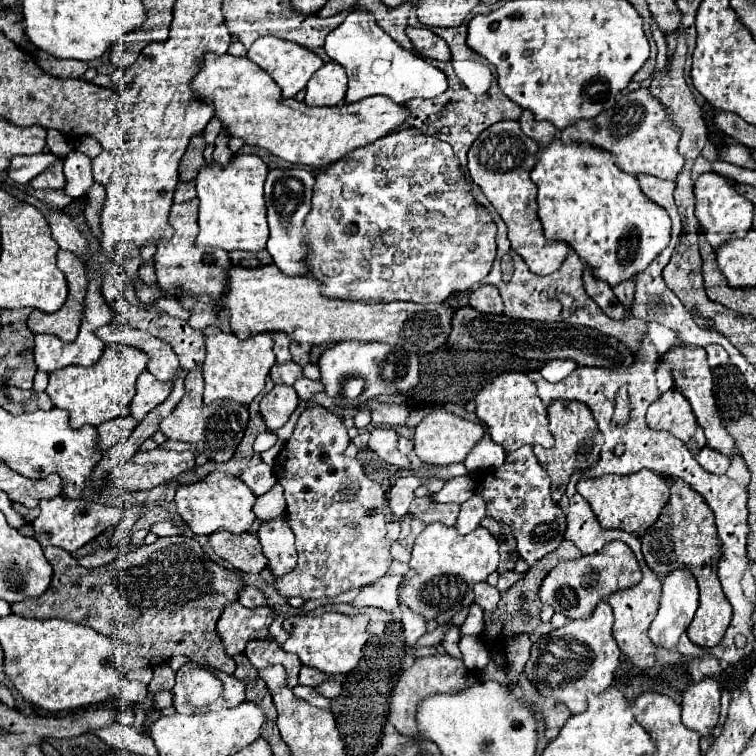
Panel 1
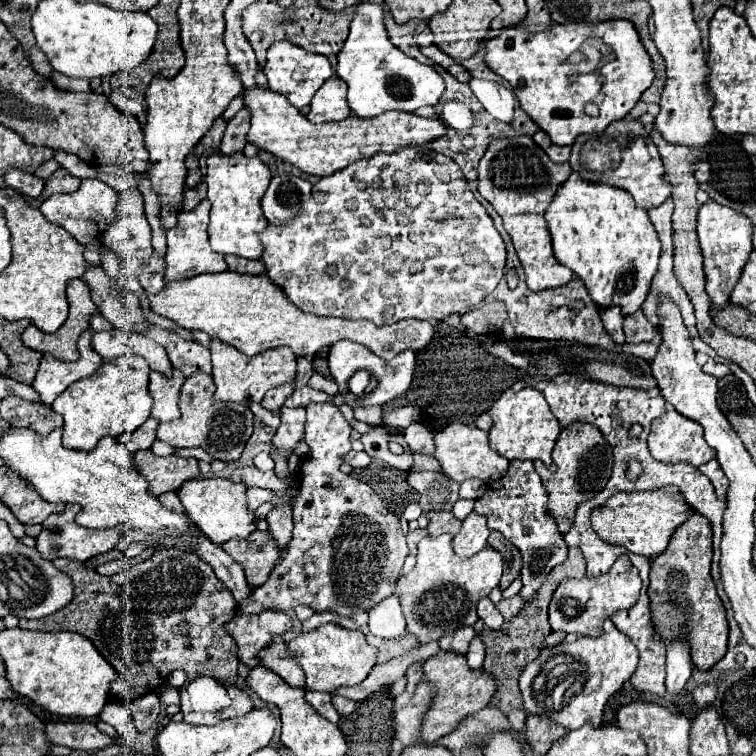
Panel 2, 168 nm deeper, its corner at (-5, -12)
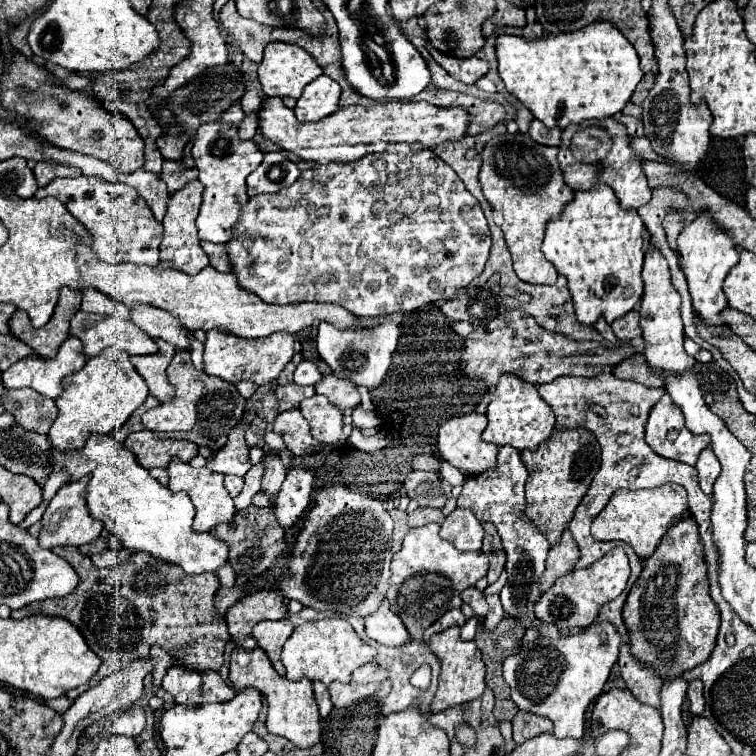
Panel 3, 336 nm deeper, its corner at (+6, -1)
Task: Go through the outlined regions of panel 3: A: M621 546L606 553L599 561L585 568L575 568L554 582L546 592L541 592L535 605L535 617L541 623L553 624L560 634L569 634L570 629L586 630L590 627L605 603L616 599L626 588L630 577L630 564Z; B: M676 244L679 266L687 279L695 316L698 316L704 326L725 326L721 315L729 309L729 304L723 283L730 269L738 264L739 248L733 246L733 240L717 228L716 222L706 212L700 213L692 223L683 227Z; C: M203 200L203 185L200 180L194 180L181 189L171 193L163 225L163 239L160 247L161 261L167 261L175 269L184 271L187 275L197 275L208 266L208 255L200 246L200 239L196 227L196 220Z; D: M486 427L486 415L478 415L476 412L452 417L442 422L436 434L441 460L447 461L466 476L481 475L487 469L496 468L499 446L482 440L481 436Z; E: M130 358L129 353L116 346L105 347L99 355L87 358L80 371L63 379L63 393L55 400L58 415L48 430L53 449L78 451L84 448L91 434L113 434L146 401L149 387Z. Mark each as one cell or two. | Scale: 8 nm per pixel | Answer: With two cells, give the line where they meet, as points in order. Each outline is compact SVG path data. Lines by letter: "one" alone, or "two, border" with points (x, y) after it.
A: one
B: one
C: one
D: one
E: one

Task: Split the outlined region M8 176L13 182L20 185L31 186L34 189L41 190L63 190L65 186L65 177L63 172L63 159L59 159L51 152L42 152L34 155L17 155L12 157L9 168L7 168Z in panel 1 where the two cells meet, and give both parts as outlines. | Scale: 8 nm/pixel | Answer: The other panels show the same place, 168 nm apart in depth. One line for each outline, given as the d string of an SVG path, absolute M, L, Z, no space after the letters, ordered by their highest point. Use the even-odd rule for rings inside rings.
M51 152L13 156L9 168L7 168L8 176L14 183L27 185L35 176L47 170L55 160L59 160L59 158Z
M63 159L55 160L47 170L35 176L35 178L29 182L29 186L41 190L63 190L65 186Z

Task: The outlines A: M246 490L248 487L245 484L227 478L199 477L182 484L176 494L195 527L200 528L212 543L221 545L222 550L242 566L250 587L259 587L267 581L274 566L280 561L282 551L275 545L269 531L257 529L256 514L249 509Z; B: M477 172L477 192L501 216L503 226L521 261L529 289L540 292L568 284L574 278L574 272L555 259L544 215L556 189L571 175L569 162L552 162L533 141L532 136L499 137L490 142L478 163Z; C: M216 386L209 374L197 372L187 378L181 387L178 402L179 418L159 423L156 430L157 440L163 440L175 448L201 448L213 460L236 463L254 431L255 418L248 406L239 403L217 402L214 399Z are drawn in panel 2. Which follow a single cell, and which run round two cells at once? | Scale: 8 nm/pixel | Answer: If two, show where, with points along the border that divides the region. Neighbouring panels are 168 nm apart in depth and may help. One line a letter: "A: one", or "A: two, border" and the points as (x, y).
A: two, border (257, 530), (255, 529), (245, 538), (232, 538), (221, 545)
B: one
C: one

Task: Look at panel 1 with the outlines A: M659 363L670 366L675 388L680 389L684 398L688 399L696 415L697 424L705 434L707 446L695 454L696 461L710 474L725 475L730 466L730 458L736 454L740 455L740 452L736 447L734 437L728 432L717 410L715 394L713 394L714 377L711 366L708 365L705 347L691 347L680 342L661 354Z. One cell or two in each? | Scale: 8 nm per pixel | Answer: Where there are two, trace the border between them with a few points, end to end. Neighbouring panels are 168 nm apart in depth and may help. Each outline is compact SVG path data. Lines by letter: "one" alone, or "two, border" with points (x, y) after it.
A: two, border (707, 446), (716, 449), (729, 459)

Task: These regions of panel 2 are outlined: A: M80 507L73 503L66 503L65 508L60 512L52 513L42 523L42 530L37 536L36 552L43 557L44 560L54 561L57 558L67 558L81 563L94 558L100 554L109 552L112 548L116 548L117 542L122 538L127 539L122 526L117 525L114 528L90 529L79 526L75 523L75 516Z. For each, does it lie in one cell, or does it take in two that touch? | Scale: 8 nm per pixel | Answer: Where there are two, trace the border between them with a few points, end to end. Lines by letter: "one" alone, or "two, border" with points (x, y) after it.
A: one

